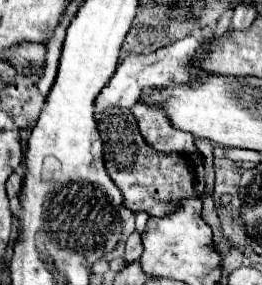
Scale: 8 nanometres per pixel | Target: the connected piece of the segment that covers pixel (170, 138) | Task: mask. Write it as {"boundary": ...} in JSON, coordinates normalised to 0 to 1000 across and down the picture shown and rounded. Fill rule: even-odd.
{"boundary":[[[523,361],[500,382],[500,396],[523,418],[546,488],[561,488],[561,502],[576,502],[576,516],[599,516],[622,537],[668,530],[668,537],[698,537],[698,544],[752,530],[744,502],[737,502],[737,474],[653,446],[645,418],[599,375],[561,375],[553,361]]]}

